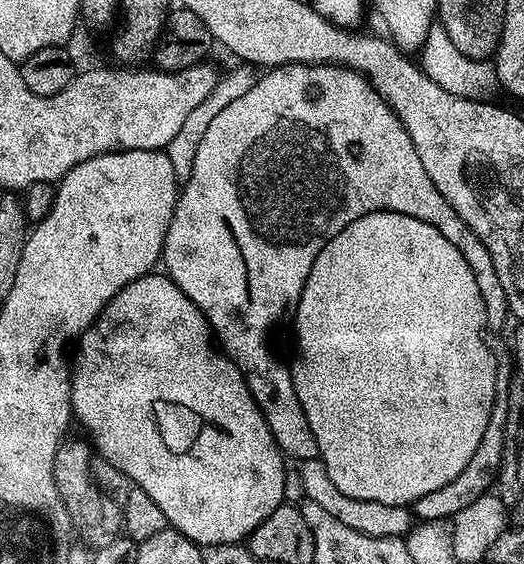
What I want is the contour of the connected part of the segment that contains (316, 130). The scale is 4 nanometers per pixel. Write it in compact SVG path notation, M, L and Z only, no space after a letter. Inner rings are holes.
M289 64L288 66L277 66L268 69L266 72L260 73L255 79L253 88L249 88L249 92L245 92L245 96L240 96L239 99L233 100L233 104L228 104L224 110L219 113L212 122L209 123L209 128L205 131L205 136L201 136L201 144L197 144L197 160L193 160L193 172L188 182L182 183L181 189L178 191L175 200L175 211L169 220L169 232L165 236L165 244L163 245L163 257L161 259L162 269L165 271L167 277L172 278L176 284L181 288L181 292L185 292L185 296L189 296L189 300L193 300L193 304L197 304L197 308L207 317L207 324L211 327L214 337L217 339L218 345L221 347L224 354L234 362L235 366L243 374L243 379L247 382L249 392L253 396L253 400L261 408L261 412L265 416L265 420L269 424L269 432L273 432L275 443L279 445L280 450L288 459L295 458L294 460L302 460L305 458L318 458L319 449L317 448L317 440L313 436L313 428L309 428L309 420L305 420L305 412L301 408L301 400L297 400L297 392L293 388L293 380L291 379L291 367L286 361L283 362L277 355L271 351L271 329L278 324L283 318L283 313L290 311L298 302L301 292L305 288L305 280L309 276L309 268L313 268L313 260L317 260L317 252L321 252L321 248L325 248L325 244L329 240L333 240L333 236L337 236L337 232L341 232L353 220L357 220L366 214L372 214L378 210L392 210L398 214L405 216L413 216L417 220L421 220L425 224L433 224L433 228L437 228L441 232L441 236L445 236L445 240L449 240L449 244L453 244L461 252L461 256L465 256L465 260L469 264L469 268L483 268L483 266L493 266L490 252L485 248L485 244L481 244L478 236L471 231L465 224L465 220L461 220L461 216L457 216L457 212L449 204L449 200L445 200L445 196L441 196L441 192L437 192L437 184L433 184L433 180L429 180L429 172L425 172L425 164L421 164L421 156L417 154L417 148L411 136L399 117L395 115L389 108L389 104L382 98L371 85L370 81L364 75L359 74L355 70L349 70L345 66L306 66L305 64Z

